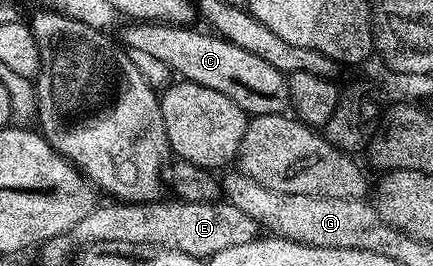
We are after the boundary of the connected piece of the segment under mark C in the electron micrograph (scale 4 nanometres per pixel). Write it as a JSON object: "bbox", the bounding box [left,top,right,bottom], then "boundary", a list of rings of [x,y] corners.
{"bbox":[127,22,291,117],"boundary":[[[139,22],[131,27],[135,28],[127,32],[128,49],[136,48],[141,54],[157,58],[157,62],[165,62],[168,73],[175,75],[176,72],[180,81],[209,86],[209,90],[225,94],[225,98],[237,102],[248,117],[282,116],[291,108],[287,76],[269,66],[265,58],[257,58],[257,54],[249,54],[249,50],[241,50],[241,46],[233,46],[233,42],[210,31],[198,32],[195,26]]]}

